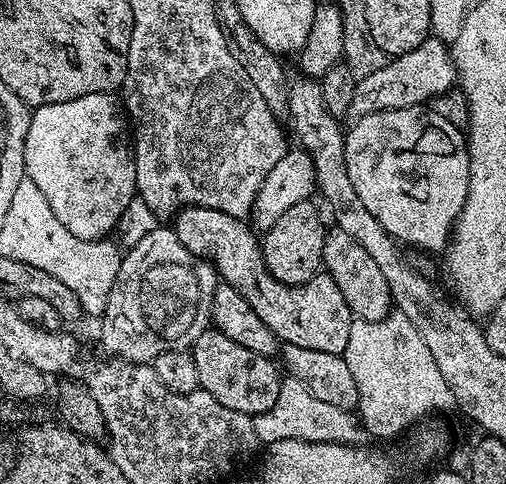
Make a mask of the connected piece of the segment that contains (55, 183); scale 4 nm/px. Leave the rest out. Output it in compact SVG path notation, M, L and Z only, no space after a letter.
M92 93L72 101L33 108L28 137L24 141L24 161L25 178L36 181L36 189L44 193L44 201L48 201L60 224L84 240L107 238L109 231L121 224L124 209L136 198L136 169L128 119L119 100L110 93Z

